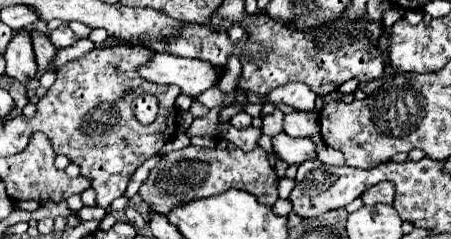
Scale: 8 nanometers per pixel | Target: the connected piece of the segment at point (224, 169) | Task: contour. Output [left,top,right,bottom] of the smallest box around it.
[138,139,278,215]

